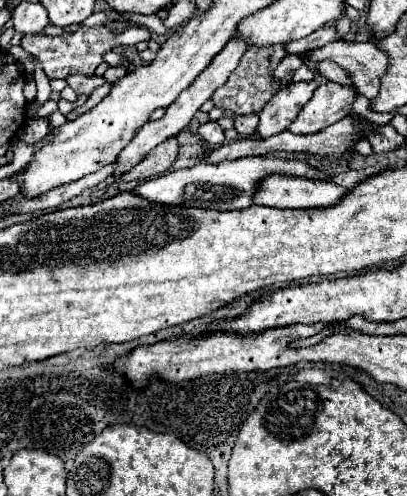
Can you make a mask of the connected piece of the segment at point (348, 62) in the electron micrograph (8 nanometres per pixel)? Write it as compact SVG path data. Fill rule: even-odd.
M340 40L328 43L320 49L306 51L302 59L310 63L320 63L324 59L334 59L342 69L346 69L354 81L354 87L366 99L374 99L380 89L380 77L386 71L386 55L378 51L372 41L352 42Z

